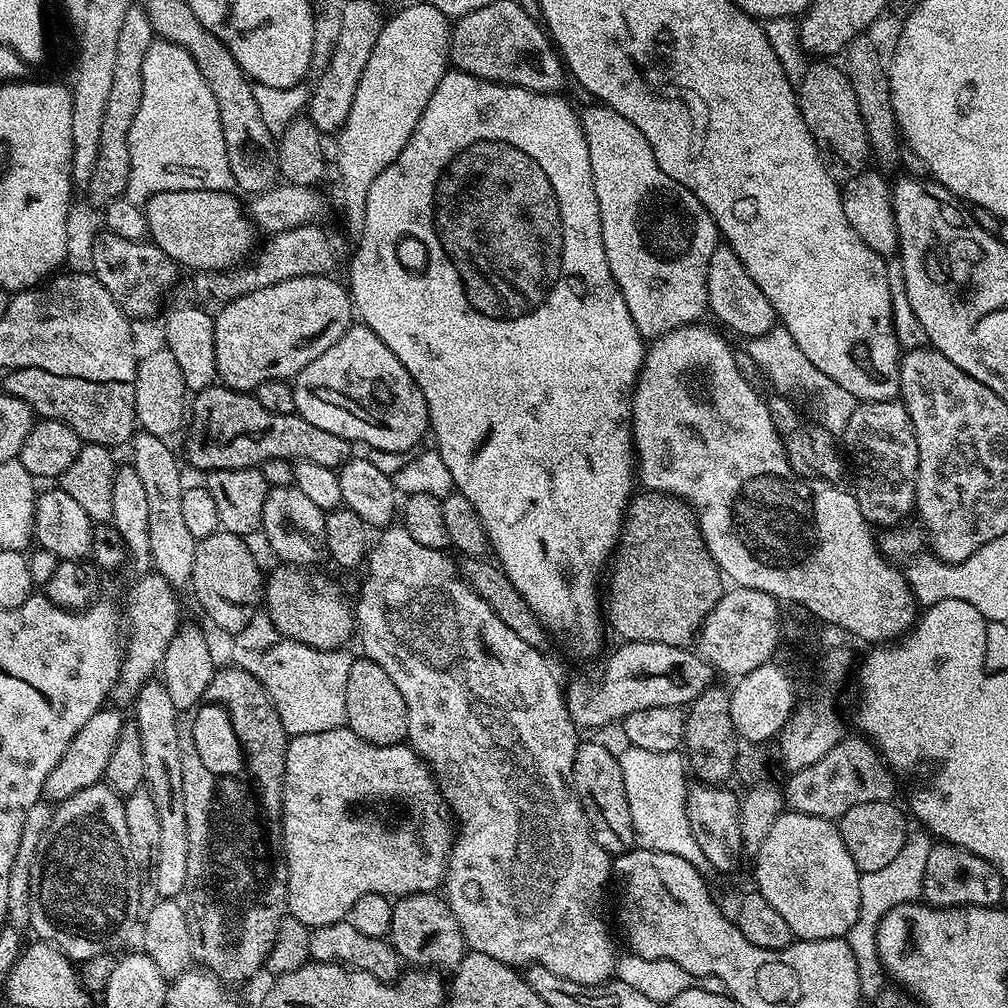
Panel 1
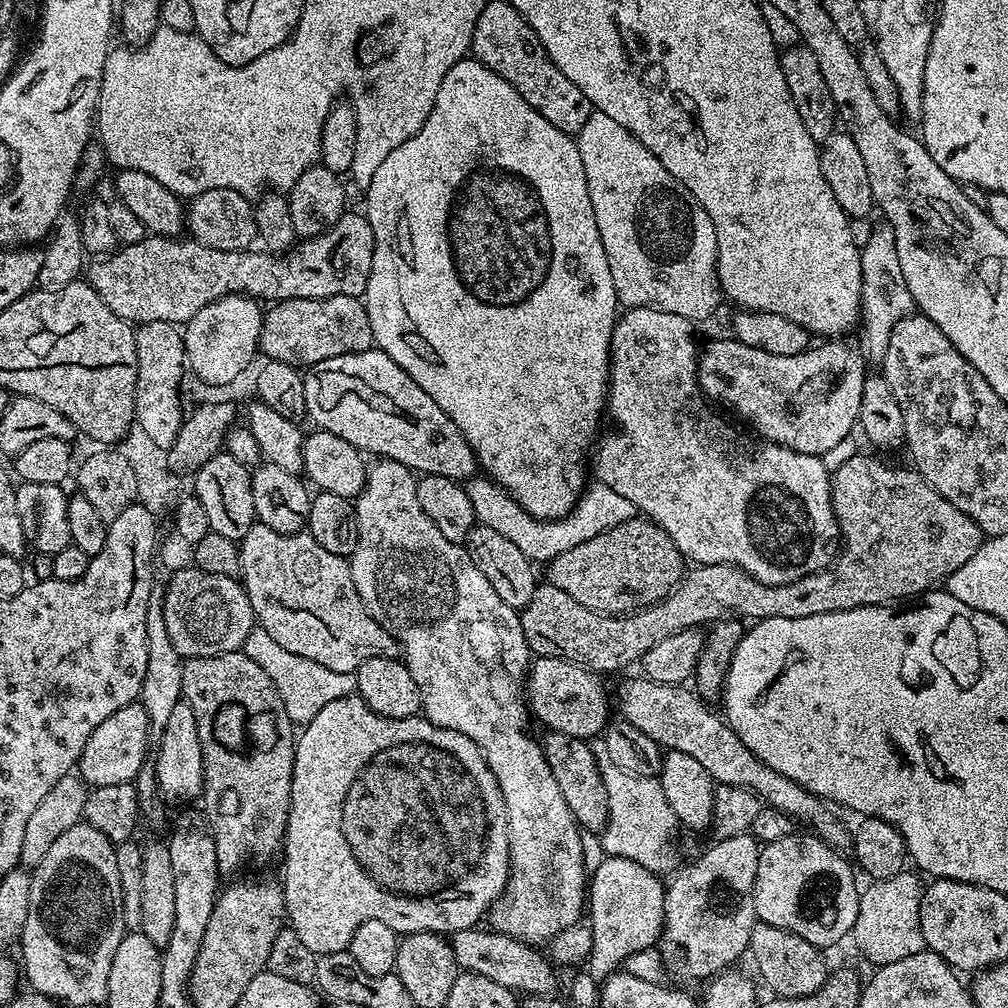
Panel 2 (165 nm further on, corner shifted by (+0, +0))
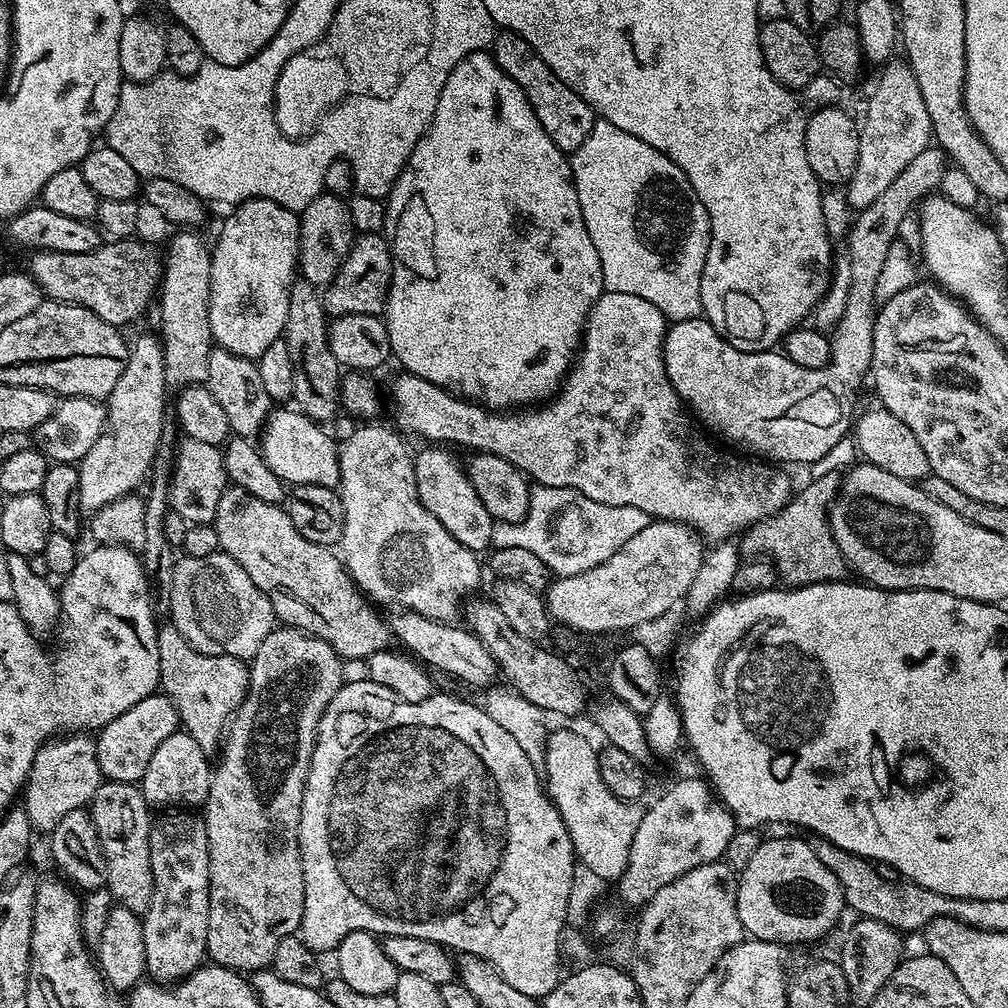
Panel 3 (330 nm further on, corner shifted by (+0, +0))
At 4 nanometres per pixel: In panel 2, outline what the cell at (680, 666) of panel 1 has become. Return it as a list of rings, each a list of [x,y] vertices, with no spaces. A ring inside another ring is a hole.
[[[536,656],[531,661],[526,677],[526,703],[531,715],[536,716],[545,724],[548,732],[561,732],[570,734],[579,740],[591,741],[599,737],[610,723],[608,717],[608,692],[599,675],[591,668],[585,668],[582,664],[572,664],[569,660],[554,658],[553,656]]]

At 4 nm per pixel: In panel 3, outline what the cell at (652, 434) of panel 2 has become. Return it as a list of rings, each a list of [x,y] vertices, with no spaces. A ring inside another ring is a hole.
[[[603,291],[594,302],[594,306],[588,315],[588,323],[584,326],[582,343],[578,349],[578,355],[571,368],[568,369],[564,383],[560,386],[560,391],[551,397],[547,402],[541,403],[539,407],[525,406],[519,410],[493,410],[486,408],[482,404],[477,404],[475,400],[465,400],[453,393],[447,392],[445,388],[434,386],[434,382],[426,382],[426,378],[418,378],[407,374],[400,374],[400,377],[392,384],[392,412],[396,415],[395,427],[401,433],[409,434],[413,432],[416,436],[421,436],[424,442],[435,442],[437,445],[453,446],[461,444],[464,448],[472,448],[476,452],[489,452],[498,454],[498,458],[506,458],[512,465],[520,469],[529,481],[535,482],[542,487],[570,487],[580,491],[594,502],[605,503],[607,506],[634,506],[635,509],[645,511],[648,516],[657,520],[673,520],[679,524],[686,524],[695,530],[705,541],[721,542],[731,541],[737,534],[743,533],[760,520],[772,516],[775,512],[782,510],[785,504],[792,499],[794,487],[788,481],[788,476],[779,467],[768,462],[753,462],[743,455],[731,456],[723,447],[715,448],[707,435],[699,436],[696,433],[697,425],[690,419],[686,411],[686,405],[680,399],[680,395],[674,390],[670,378],[666,374],[664,365],[664,333],[666,331],[666,317],[654,302],[646,302],[646,298],[637,298],[635,294],[618,294],[617,292]]]

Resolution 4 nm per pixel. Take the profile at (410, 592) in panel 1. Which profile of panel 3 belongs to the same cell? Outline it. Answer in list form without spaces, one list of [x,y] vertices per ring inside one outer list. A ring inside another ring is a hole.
[[[364,422],[361,428],[356,428],[352,433],[348,436],[348,441],[345,444],[341,443],[339,445],[340,450],[340,482],[338,485],[338,491],[340,494],[340,501],[344,504],[344,529],[342,530],[342,534],[340,535],[340,542],[338,545],[339,555],[342,557],[344,561],[344,567],[348,569],[348,574],[351,576],[352,580],[355,582],[357,588],[360,589],[361,592],[364,593],[365,596],[368,597],[369,601],[375,602],[377,605],[380,604],[393,604],[391,607],[396,610],[403,610],[406,612],[417,612],[418,614],[422,614],[430,618],[431,620],[443,620],[445,622],[451,621],[453,619],[452,616],[456,612],[456,607],[460,604],[460,596],[467,597],[469,594],[467,592],[472,592],[476,587],[480,584],[480,564],[478,561],[477,553],[470,551],[466,546],[462,546],[462,542],[458,542],[458,538],[454,538],[454,534],[450,534],[450,530],[446,530],[446,526],[442,526],[442,522],[438,522],[438,518],[434,518],[434,514],[430,514],[430,510],[426,510],[426,506],[422,506],[422,502],[418,498],[418,490],[416,489],[416,479],[414,478],[414,466],[416,465],[413,453],[410,451],[408,453],[408,448],[404,445],[405,437],[401,435],[399,431],[393,430],[391,427],[383,428],[382,425],[376,424],[380,422]]]

